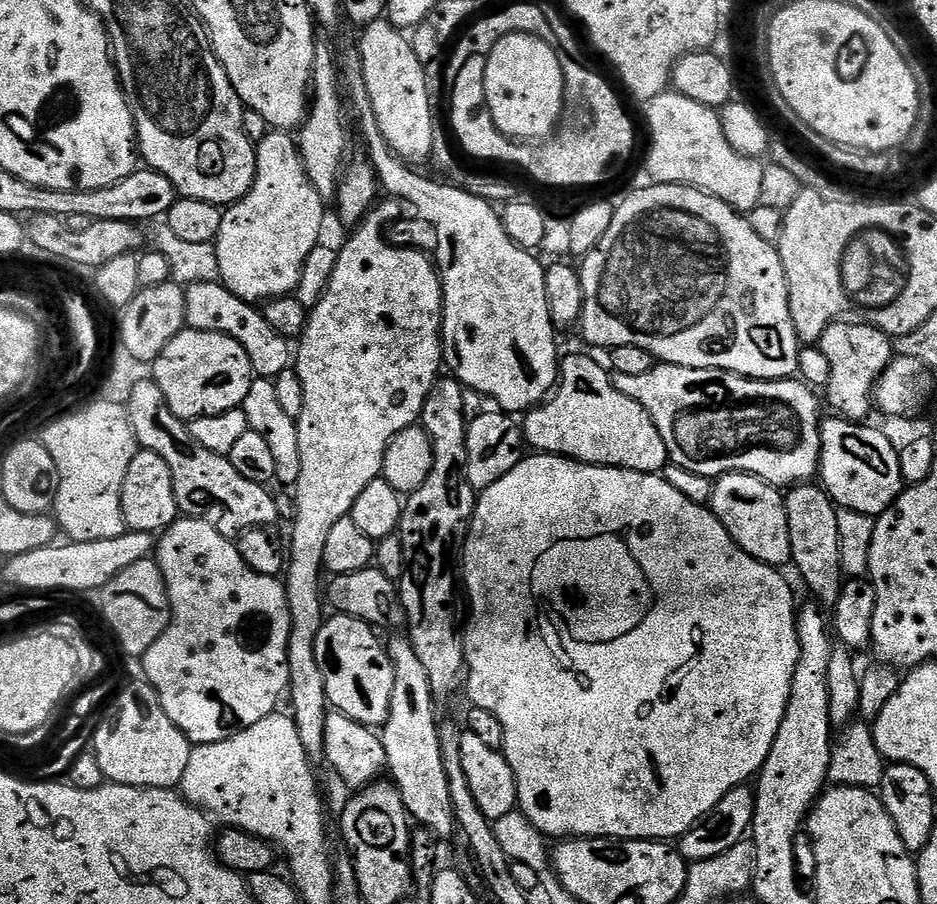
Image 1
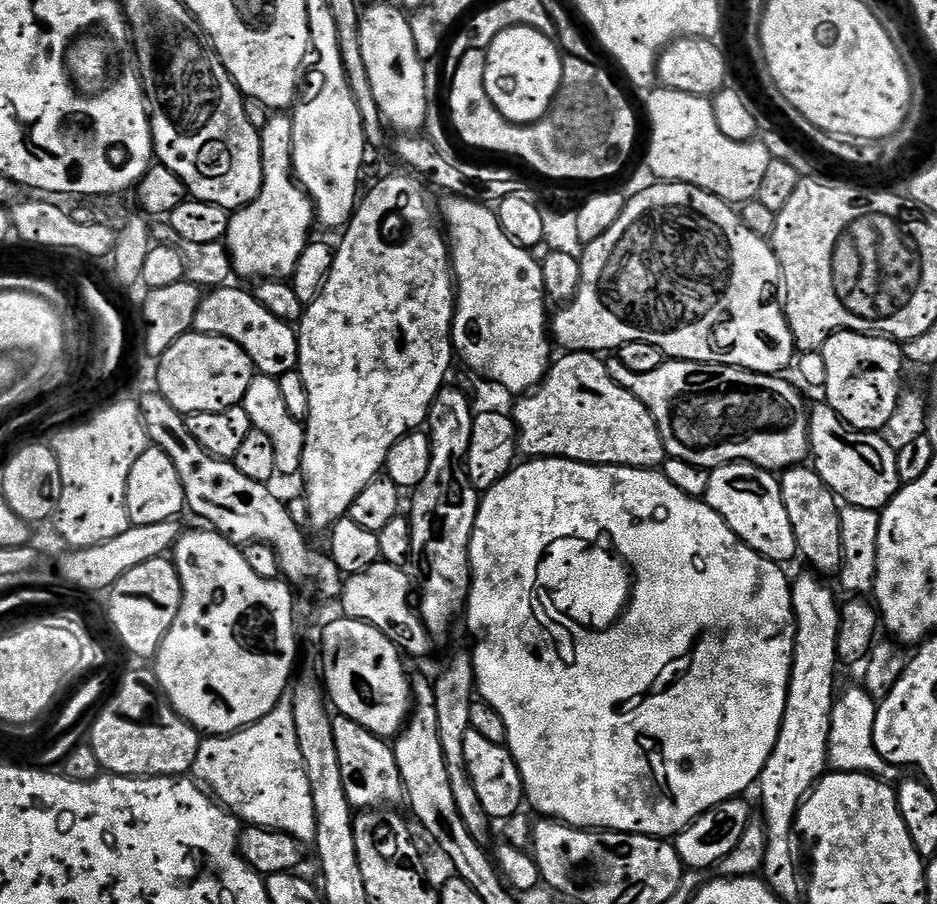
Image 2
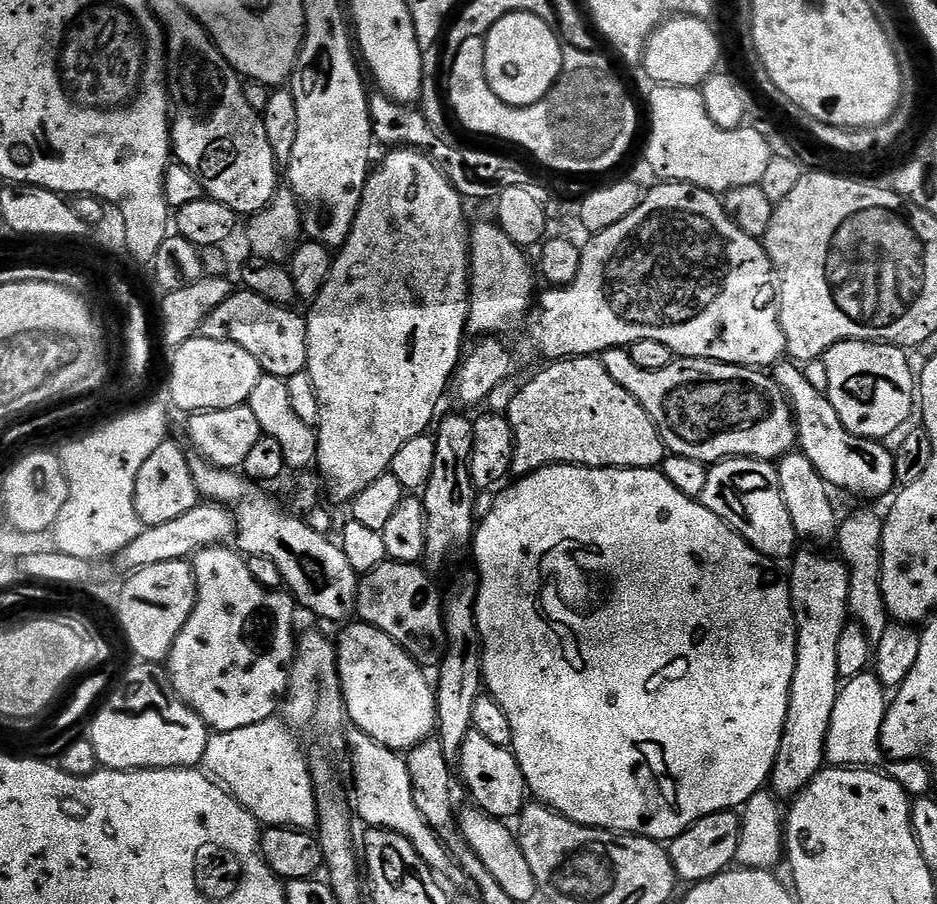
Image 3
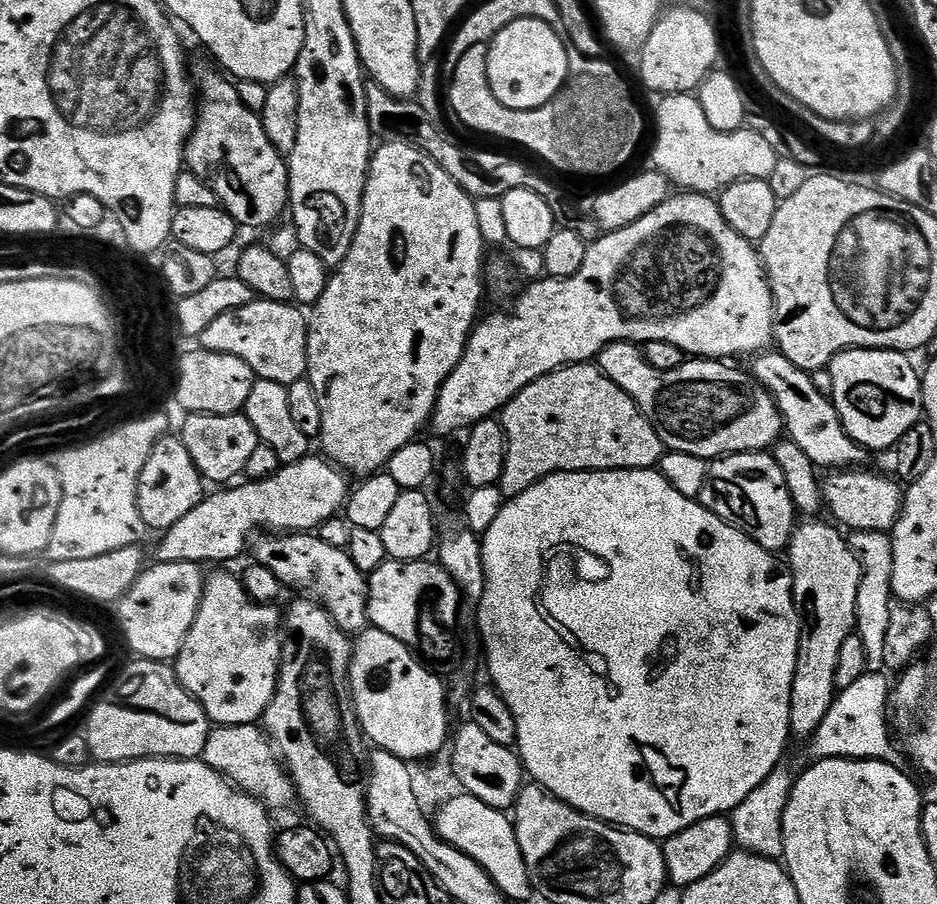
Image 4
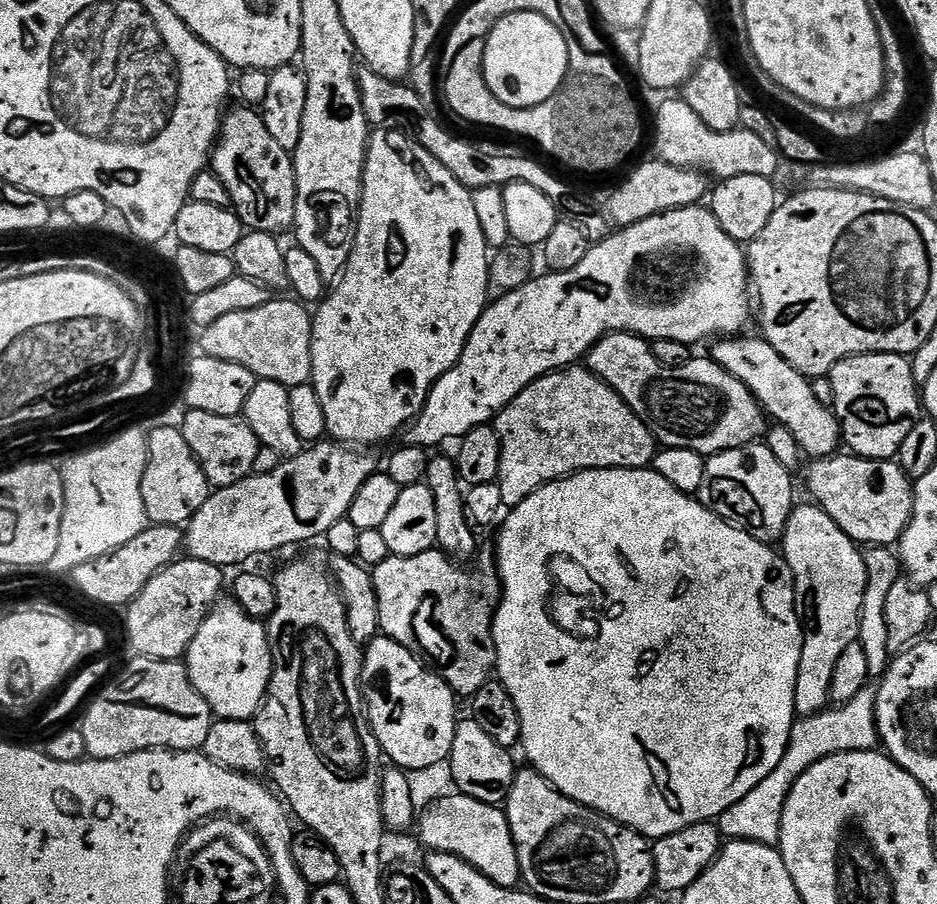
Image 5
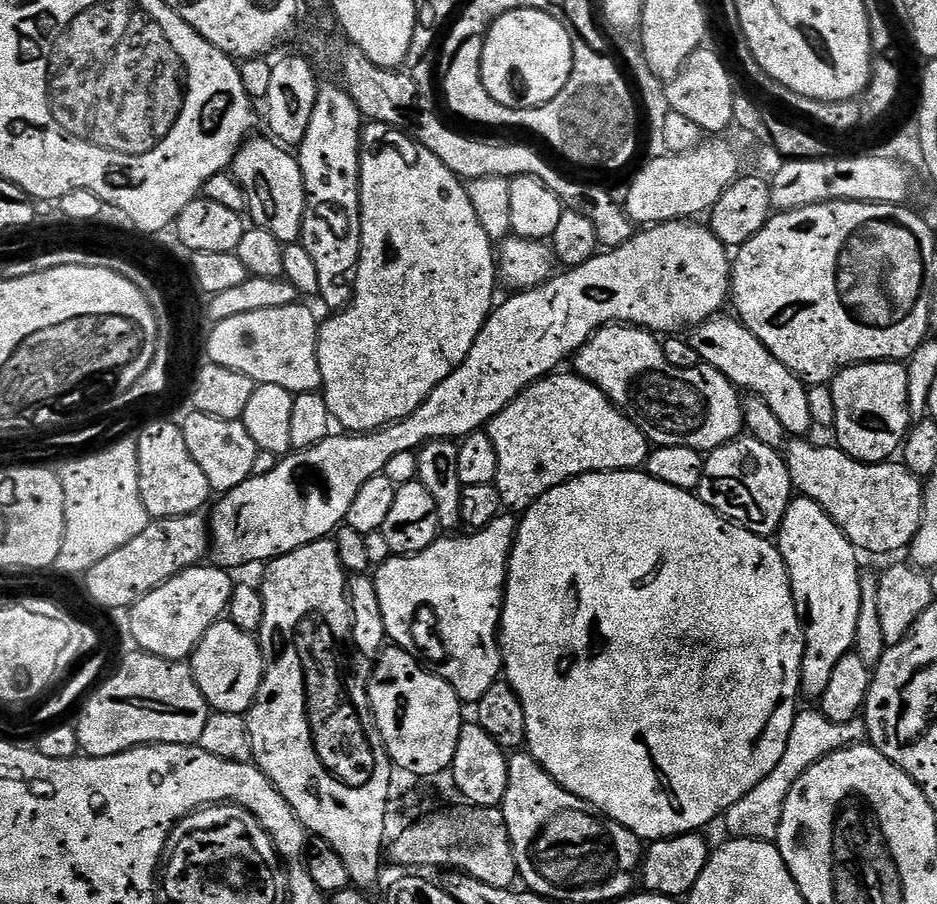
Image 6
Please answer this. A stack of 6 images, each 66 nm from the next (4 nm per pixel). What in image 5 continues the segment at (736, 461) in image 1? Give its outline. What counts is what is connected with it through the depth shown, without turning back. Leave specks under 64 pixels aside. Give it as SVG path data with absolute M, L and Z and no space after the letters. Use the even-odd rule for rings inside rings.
M612 332L608 336L600 339L595 346L588 351L586 357L586 367L589 372L594 373L595 376L605 380L612 389L617 392L621 398L628 403L634 410L634 414L638 414L638 418L642 418L642 422L647 428L652 429L652 435L656 437L657 441L665 448L689 448L698 454L702 454L705 458L716 455L717 452L725 452L731 448L743 448L745 444L750 444L759 441L766 432L766 413L760 404L754 398L754 394L743 384L738 378L734 378L734 374L730 374L722 366L718 366L711 358L694 358L686 366L681 368L662 368L660 363L654 358L652 353L652 345L642 336L634 336L630 332Z

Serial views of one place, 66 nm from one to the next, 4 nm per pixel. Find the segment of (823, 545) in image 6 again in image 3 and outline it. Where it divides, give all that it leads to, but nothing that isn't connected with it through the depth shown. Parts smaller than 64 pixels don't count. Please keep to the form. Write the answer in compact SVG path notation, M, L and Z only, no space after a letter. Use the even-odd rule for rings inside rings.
M800 550L795 553L791 564L792 613L796 615L796 665L790 686L788 713L784 723L782 742L778 746L778 754L770 777L771 791L780 798L785 798L784 796L795 798L825 767L824 747L826 746L826 734L830 730L830 714L834 714L834 702L836 695L840 693L842 684L838 674L838 638L842 638L844 625L850 620L848 610L850 578L843 560L839 558L831 560L830 557L819 556L816 552Z

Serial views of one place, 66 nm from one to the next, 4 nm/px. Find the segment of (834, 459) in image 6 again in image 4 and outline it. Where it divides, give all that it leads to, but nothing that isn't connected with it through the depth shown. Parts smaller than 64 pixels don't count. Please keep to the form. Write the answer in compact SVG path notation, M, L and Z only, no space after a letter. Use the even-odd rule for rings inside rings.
M836 470L829 475L832 476L829 480L823 481L827 511L832 511L831 519L837 525L852 532L891 533L902 511L901 485L891 475L879 476L876 472L860 471L864 470Z

